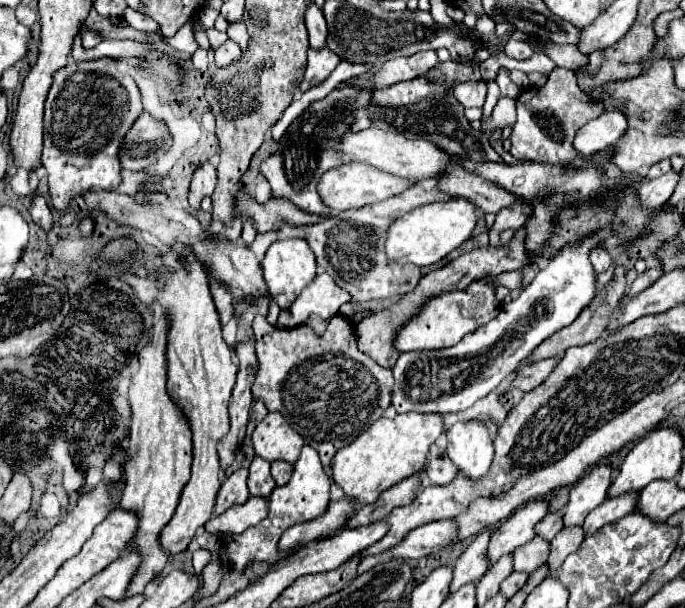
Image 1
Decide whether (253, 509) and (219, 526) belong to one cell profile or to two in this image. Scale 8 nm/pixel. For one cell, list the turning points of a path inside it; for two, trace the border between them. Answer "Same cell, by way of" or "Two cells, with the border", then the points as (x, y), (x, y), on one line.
Same cell, by way of (236, 518)

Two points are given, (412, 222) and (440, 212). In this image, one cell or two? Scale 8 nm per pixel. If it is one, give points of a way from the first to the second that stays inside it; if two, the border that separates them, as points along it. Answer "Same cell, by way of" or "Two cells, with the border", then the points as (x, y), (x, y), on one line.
Same cell, by way of (428, 223)

